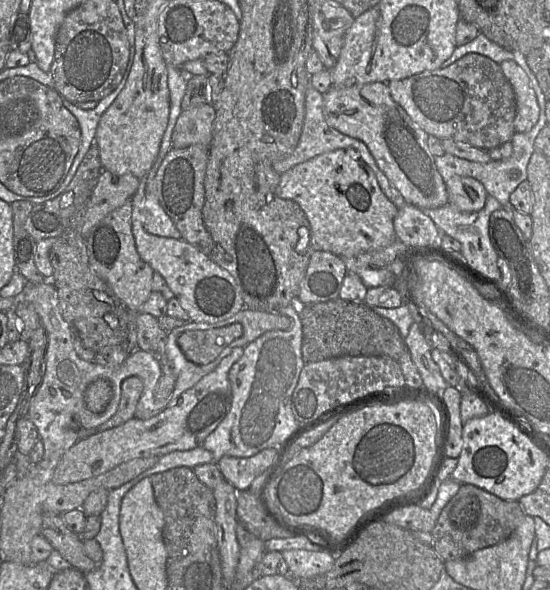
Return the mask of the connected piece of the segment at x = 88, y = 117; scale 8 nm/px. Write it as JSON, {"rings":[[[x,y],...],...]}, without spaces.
{"rings":[[[129,68],[126,69],[124,77],[120,82],[120,84],[117,86],[117,88],[108,96],[100,100],[98,102],[98,105],[94,109],[91,110],[81,109],[75,104],[71,103],[69,100],[63,99],[64,106],[76,117],[76,119],[79,122],[80,129],[81,129],[81,142],[80,142],[79,151],[75,156],[73,164],[65,180],[56,191],[52,192],[52,194],[57,192],[61,187],[65,186],[66,184],[71,183],[84,156],[86,155],[86,153],[88,152],[92,144],[96,142],[96,131],[101,116],[109,108],[109,106],[115,101],[115,99],[118,97],[121,91],[124,89],[130,71],[131,69]]]}

